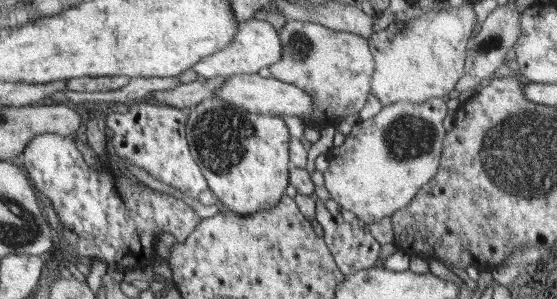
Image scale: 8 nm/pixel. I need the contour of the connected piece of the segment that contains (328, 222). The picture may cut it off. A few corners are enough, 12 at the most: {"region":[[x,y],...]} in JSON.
{"region":[[316,200],[315,219],[344,275],[375,268],[380,244],[337,201]]}

